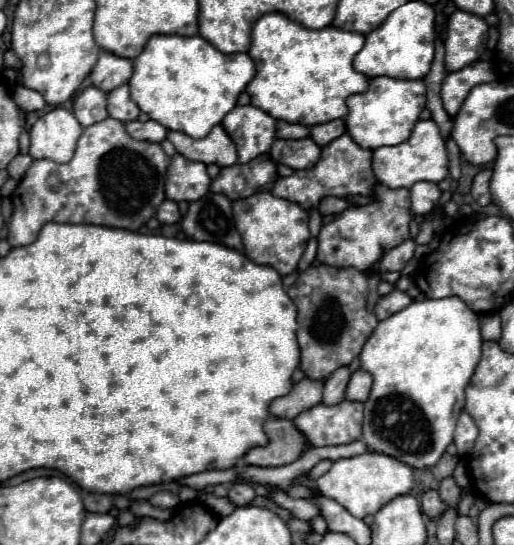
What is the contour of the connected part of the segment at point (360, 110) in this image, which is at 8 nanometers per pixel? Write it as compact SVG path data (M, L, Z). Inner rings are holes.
M374 77L370 81L370 89L366 93L350 95L346 99L348 115L346 129L358 145L364 149L378 149L384 145L400 145L406 141L420 119L420 113L426 105L426 85L422 79L404 81L394 77Z

